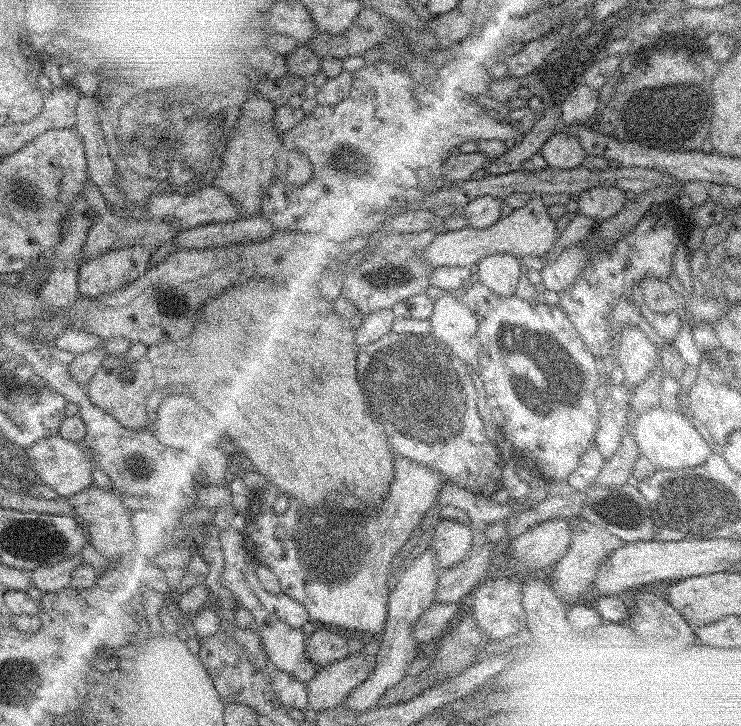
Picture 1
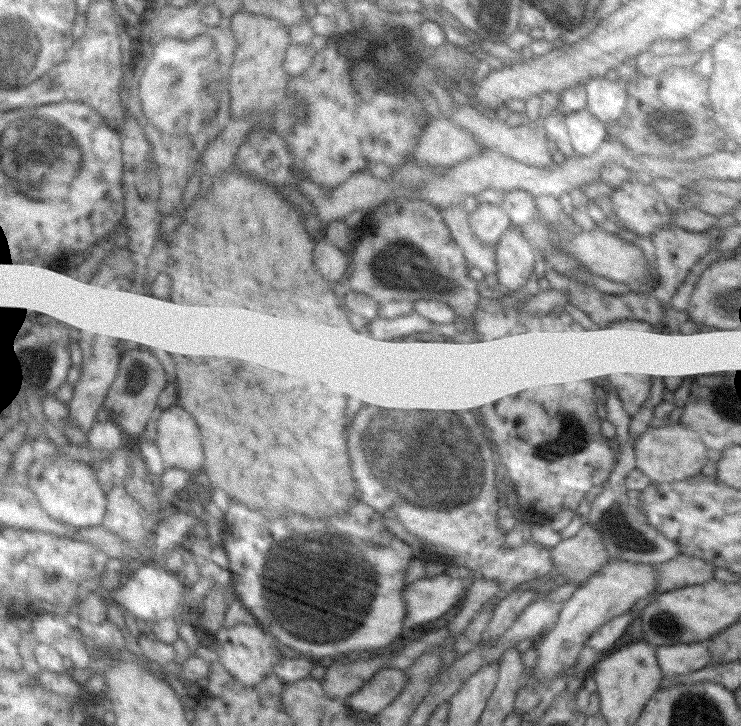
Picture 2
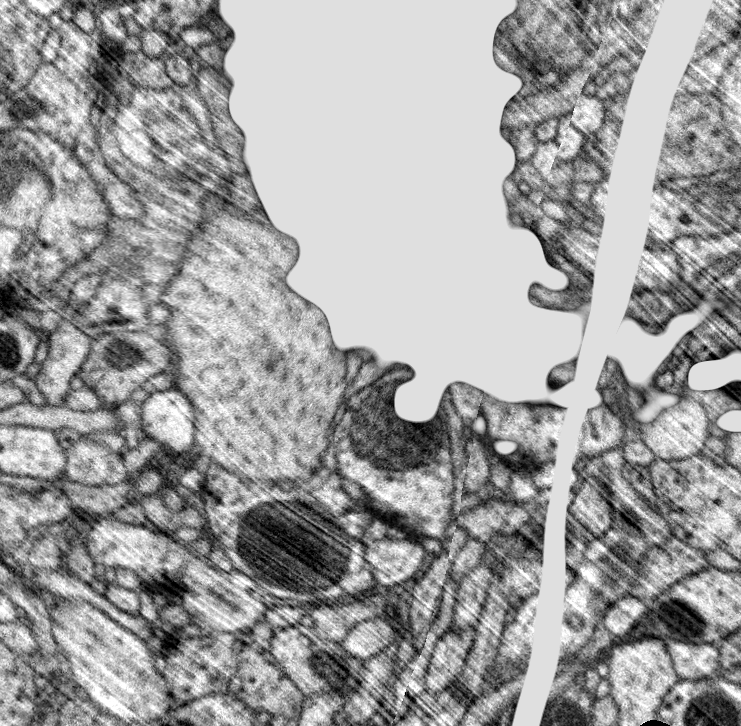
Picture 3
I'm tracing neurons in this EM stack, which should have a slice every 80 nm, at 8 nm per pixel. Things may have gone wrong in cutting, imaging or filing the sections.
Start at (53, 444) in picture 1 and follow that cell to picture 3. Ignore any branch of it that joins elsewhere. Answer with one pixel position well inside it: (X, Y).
(27, 451)

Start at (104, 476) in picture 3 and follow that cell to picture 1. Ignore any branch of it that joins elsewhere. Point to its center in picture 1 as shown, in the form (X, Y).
(106, 518)

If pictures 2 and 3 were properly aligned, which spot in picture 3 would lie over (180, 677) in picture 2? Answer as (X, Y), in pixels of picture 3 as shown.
(148, 621)

